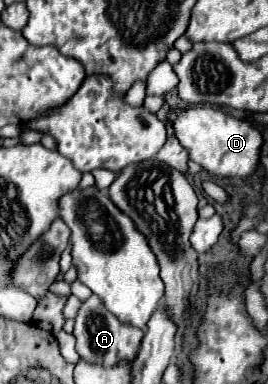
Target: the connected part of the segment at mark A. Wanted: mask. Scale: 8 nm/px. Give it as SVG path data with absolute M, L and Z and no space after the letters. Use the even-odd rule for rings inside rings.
M91 295L79 309L73 335L77 337L77 353L83 361L89 361L93 365L117 365L121 361L133 361L137 357L143 331L129 325L121 325L119 319L103 307L101 299Z

